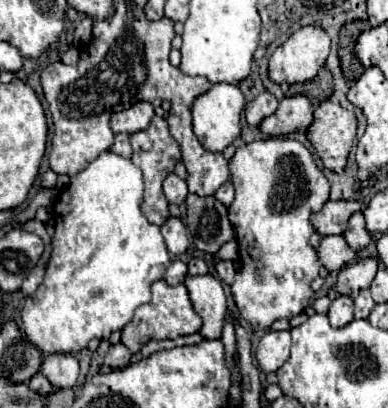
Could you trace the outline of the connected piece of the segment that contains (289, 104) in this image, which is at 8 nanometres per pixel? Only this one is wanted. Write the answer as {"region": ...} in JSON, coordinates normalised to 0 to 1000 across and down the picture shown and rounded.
{"region":[[[750,235],[750,240],[724,245],[719,270],[688,284],[668,304],[668,319],[683,333],[740,333],[750,324],[786,319],[802,299],[807,299],[807,270],[802,270],[796,245],[786,235]]]}

